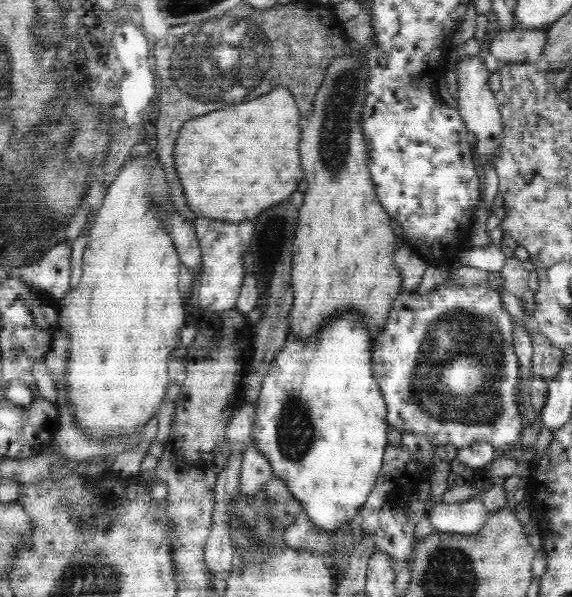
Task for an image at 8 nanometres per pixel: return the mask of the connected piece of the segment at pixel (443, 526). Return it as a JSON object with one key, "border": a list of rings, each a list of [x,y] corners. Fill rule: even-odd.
{"border":[[[470,498],[457,503],[438,503],[426,512],[426,517],[438,532],[474,534],[484,526],[489,514],[482,498]]]}

